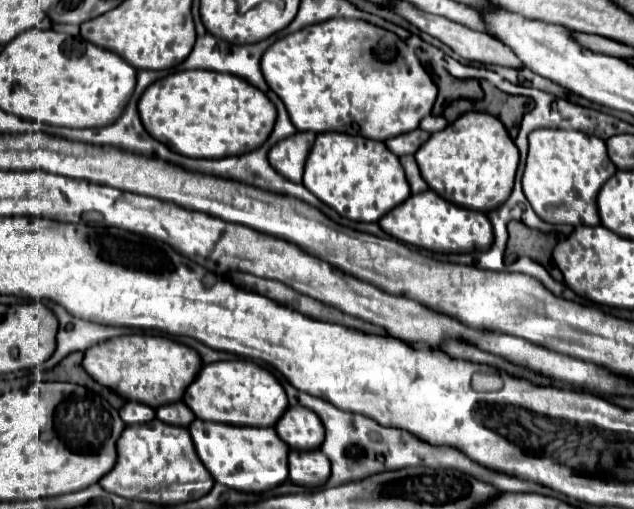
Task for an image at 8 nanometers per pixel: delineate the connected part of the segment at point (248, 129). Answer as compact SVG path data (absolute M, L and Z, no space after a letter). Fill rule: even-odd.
M207 70L173 72L153 82L139 100L139 114L153 138L189 158L247 154L269 138L277 118L273 102L259 88L239 76Z

